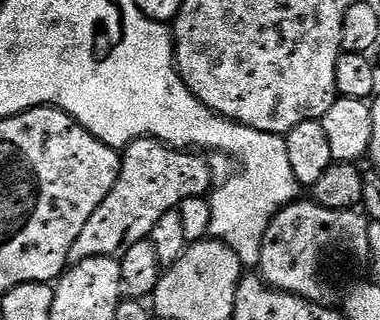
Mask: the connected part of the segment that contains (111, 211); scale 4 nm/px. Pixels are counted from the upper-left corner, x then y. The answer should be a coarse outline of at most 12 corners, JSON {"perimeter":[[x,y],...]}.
{"perimeter":[[125,147],[120,176],[70,262],[121,255],[164,212],[205,195],[201,153]]}

